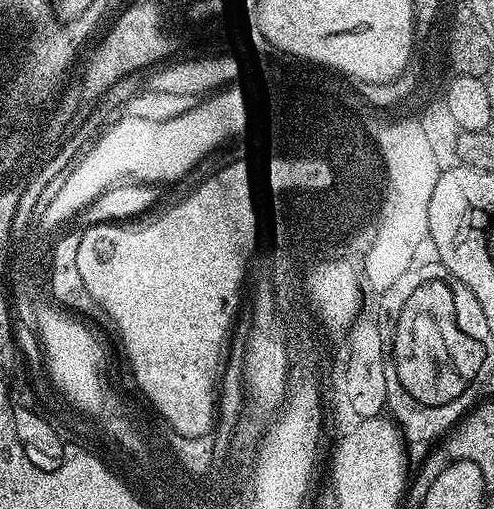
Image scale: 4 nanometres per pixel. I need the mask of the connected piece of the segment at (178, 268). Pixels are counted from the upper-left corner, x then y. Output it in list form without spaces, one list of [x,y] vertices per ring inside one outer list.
[[[234,159],[231,165],[200,182],[179,205],[172,206],[159,217],[83,228],[78,250],[74,253],[73,272],[86,289],[87,298],[95,301],[114,320],[135,383],[155,405],[158,417],[180,436],[202,433],[202,429],[210,425],[210,396],[214,386],[214,361],[218,361],[218,341],[222,341],[227,320],[236,309],[235,289],[240,267],[245,265],[250,239],[254,237],[247,189],[251,180],[247,169],[242,169],[241,159]]]

